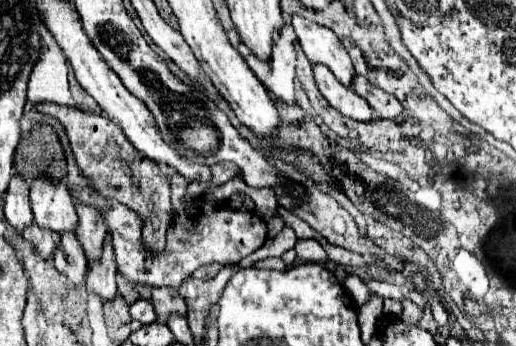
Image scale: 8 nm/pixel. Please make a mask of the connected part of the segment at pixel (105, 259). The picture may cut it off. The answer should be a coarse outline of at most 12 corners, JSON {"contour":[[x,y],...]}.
{"contour":[[104,239],[100,263],[86,277],[88,293],[106,301],[116,295],[112,241]]}

